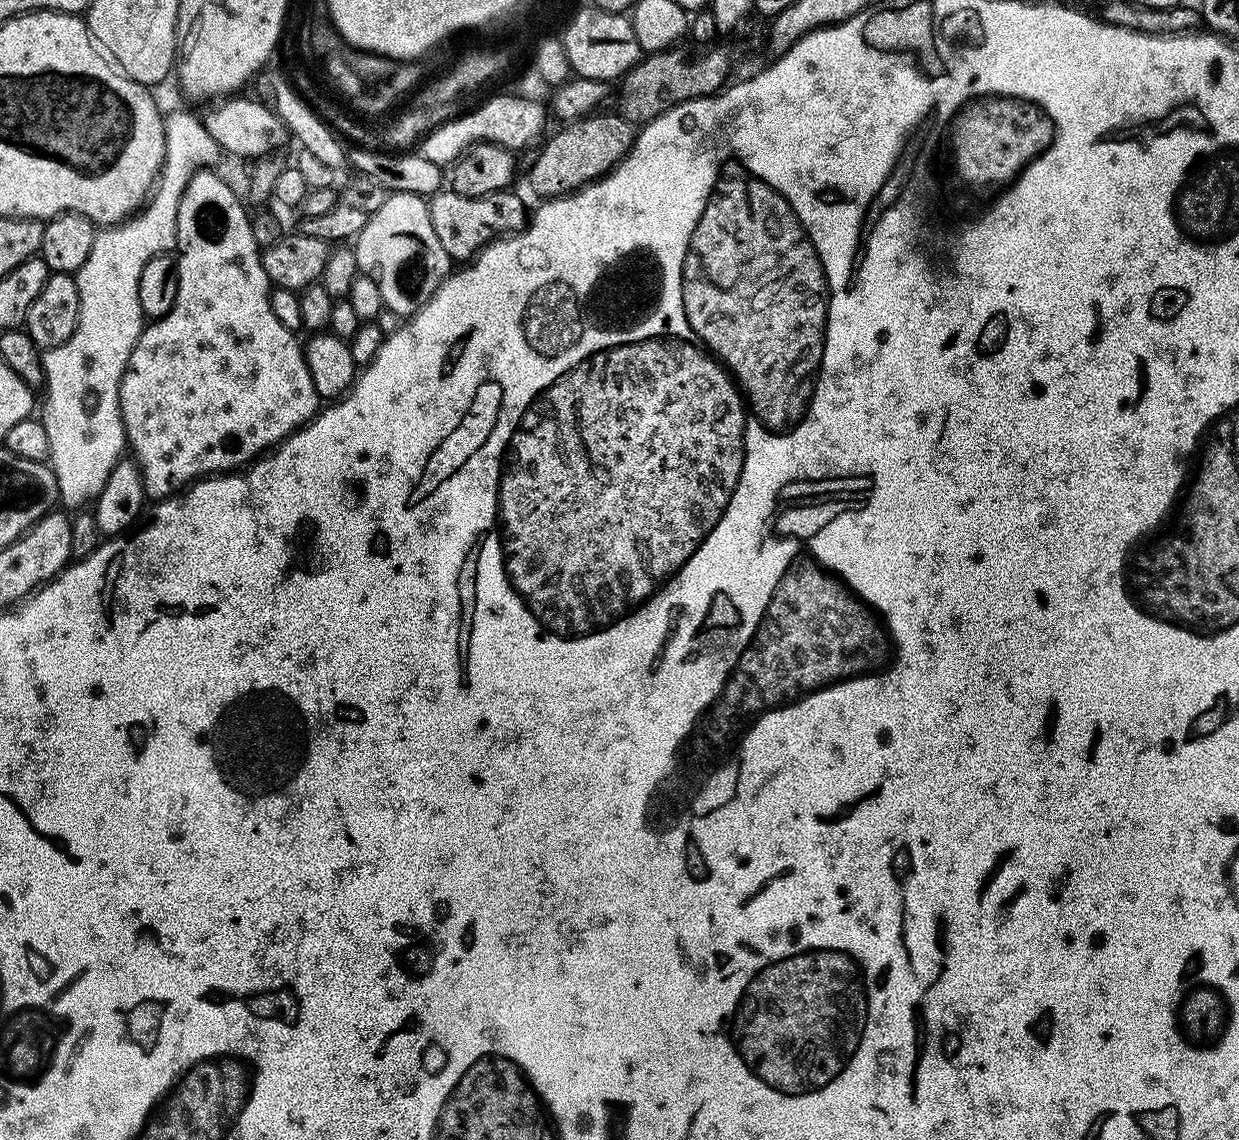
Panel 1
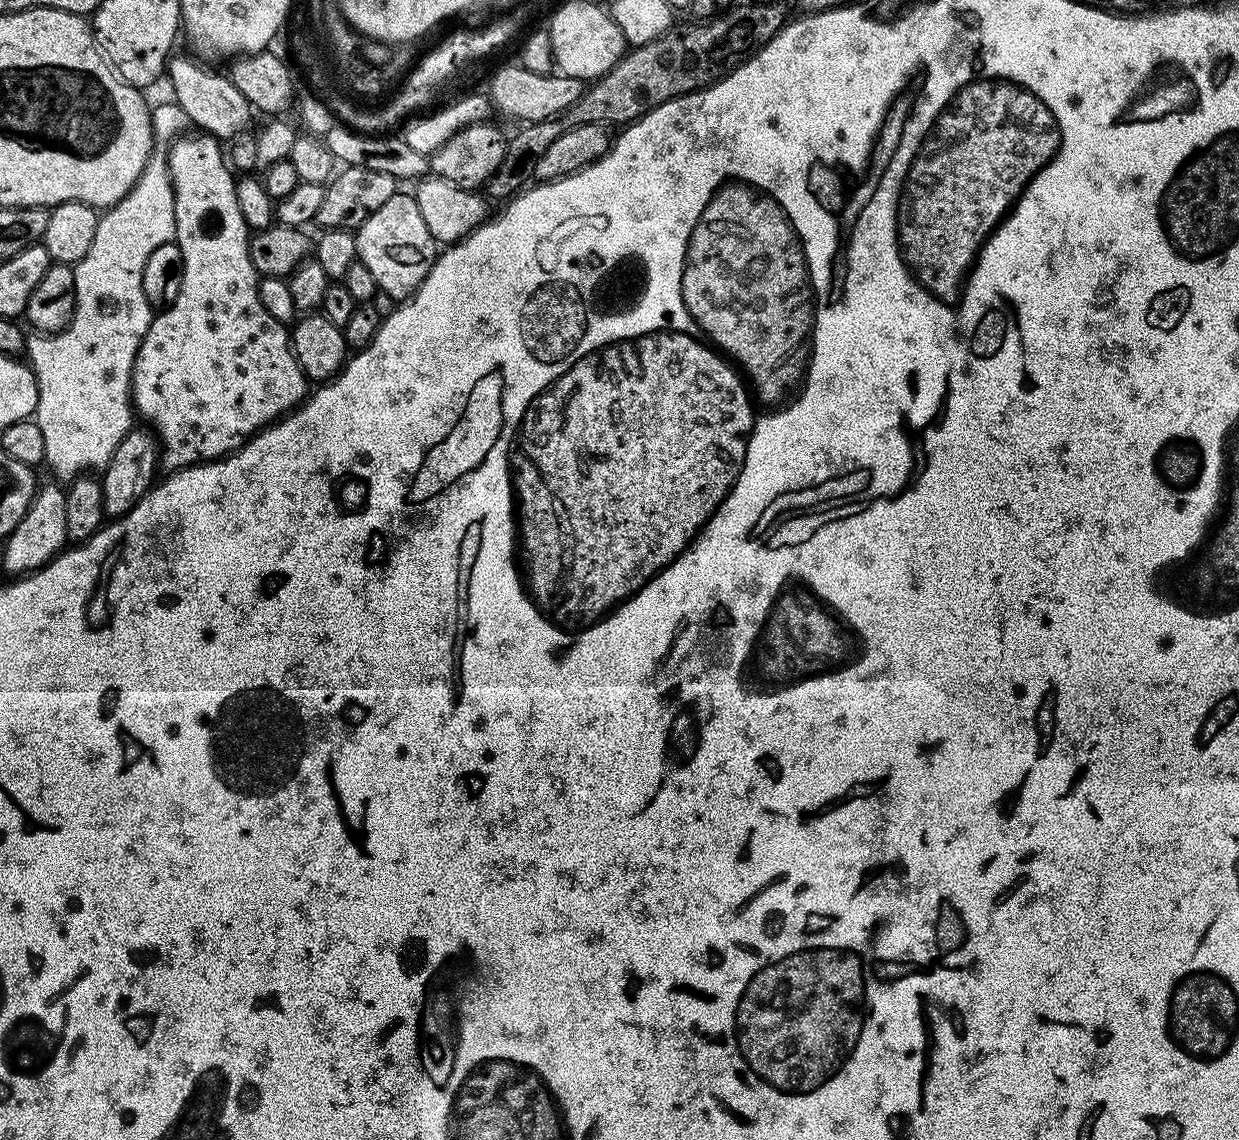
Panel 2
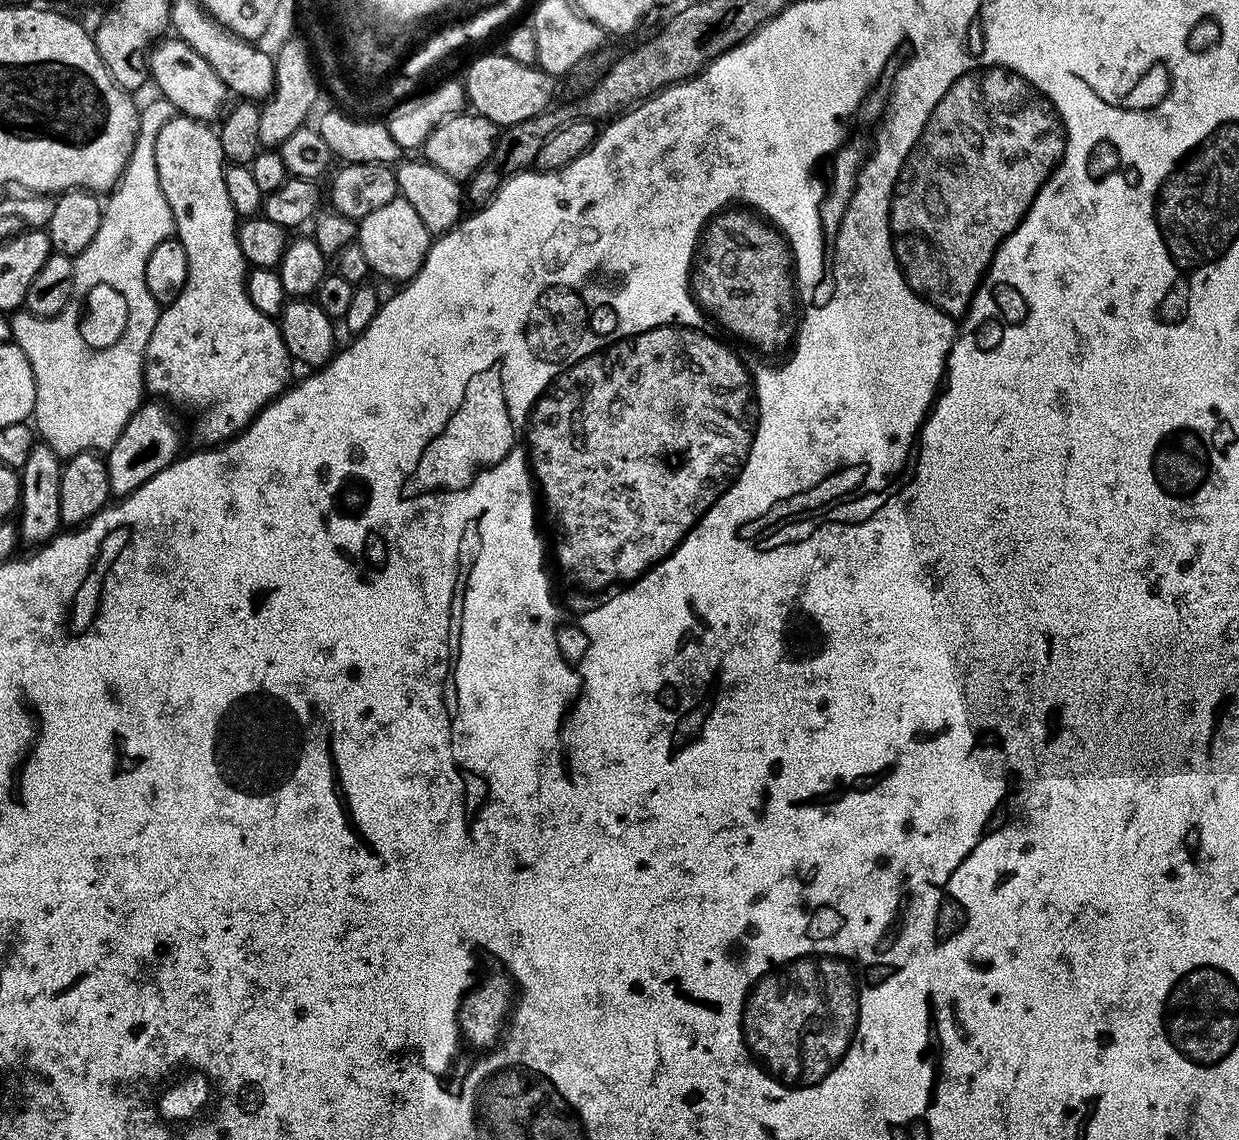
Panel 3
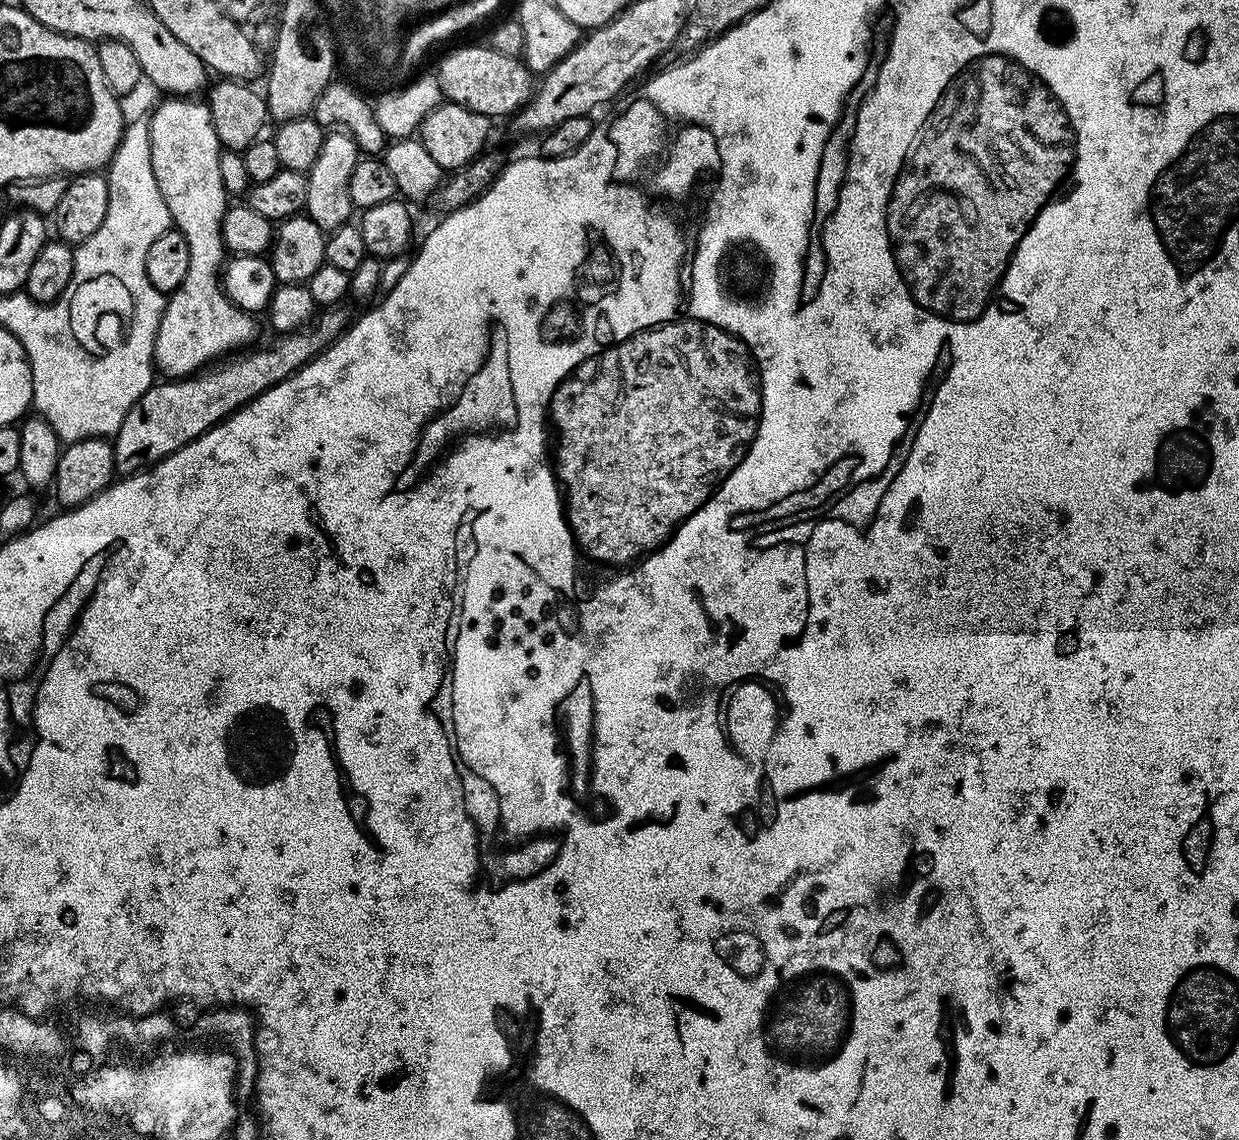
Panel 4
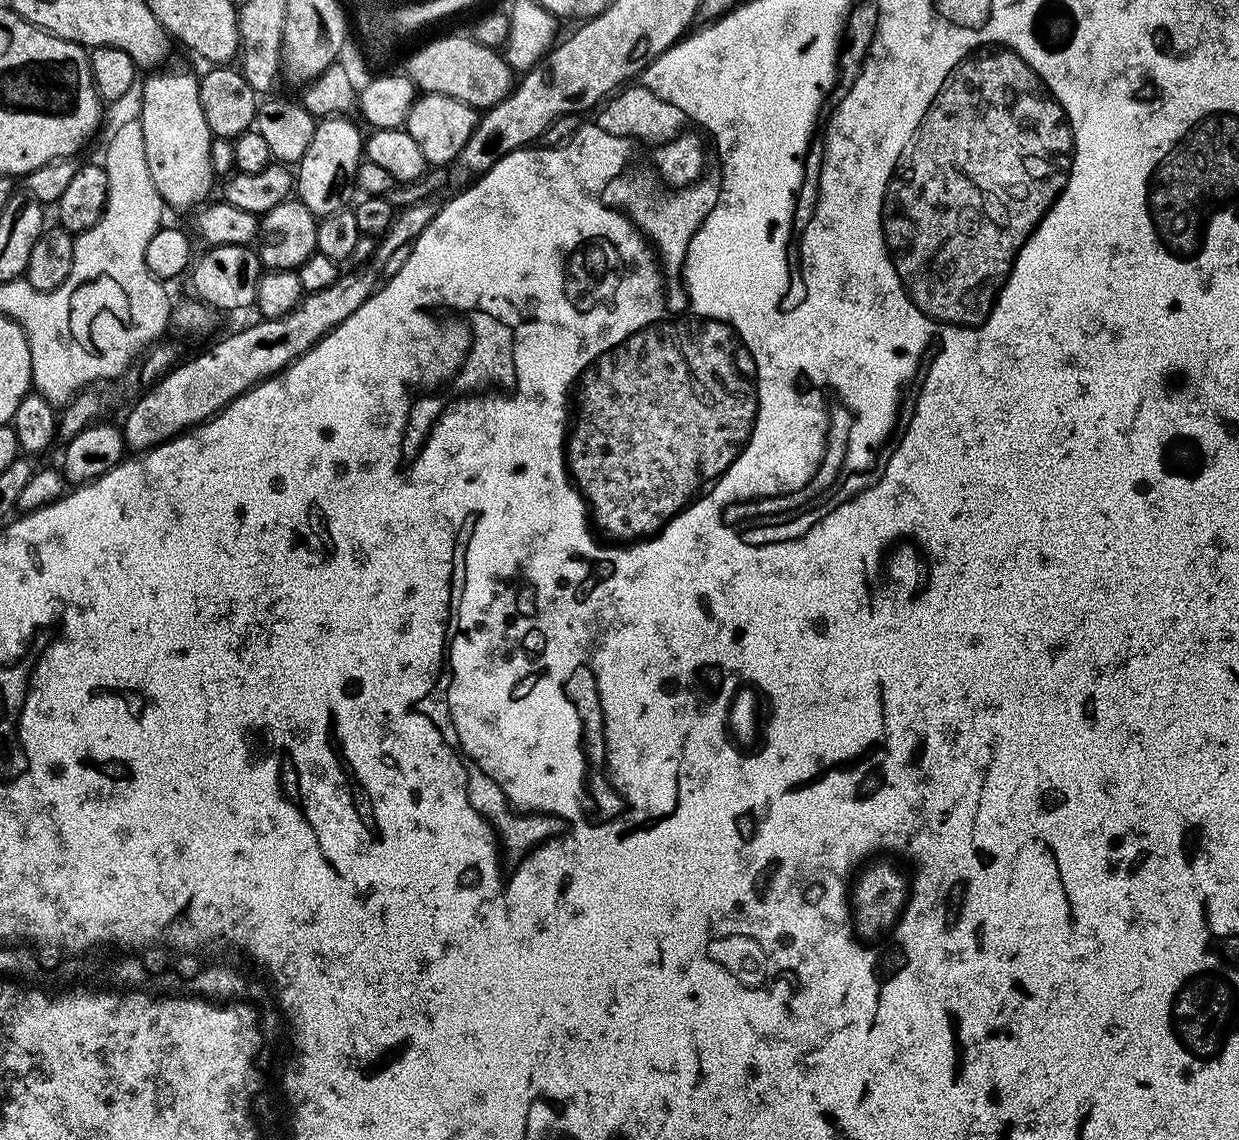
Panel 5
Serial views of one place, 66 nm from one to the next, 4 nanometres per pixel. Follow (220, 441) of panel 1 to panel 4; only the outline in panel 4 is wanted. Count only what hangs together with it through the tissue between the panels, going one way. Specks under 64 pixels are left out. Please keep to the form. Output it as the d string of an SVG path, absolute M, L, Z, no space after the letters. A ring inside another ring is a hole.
M164 98L148 120L154 182L158 182L158 190L162 190L162 198L166 202L166 210L170 210L173 225L186 238L186 246L190 246L190 270L186 270L182 286L178 286L178 290L167 297L152 351L155 367L159 371L161 368L165 372L163 375L168 378L193 375L205 366L251 345L257 339L253 313L244 312L226 295L221 280L226 263L222 226L224 213L230 207L230 197L222 186L222 173L218 170L222 147L212 125L210 110L207 103L200 101L199 104L198 101L196 98Z

